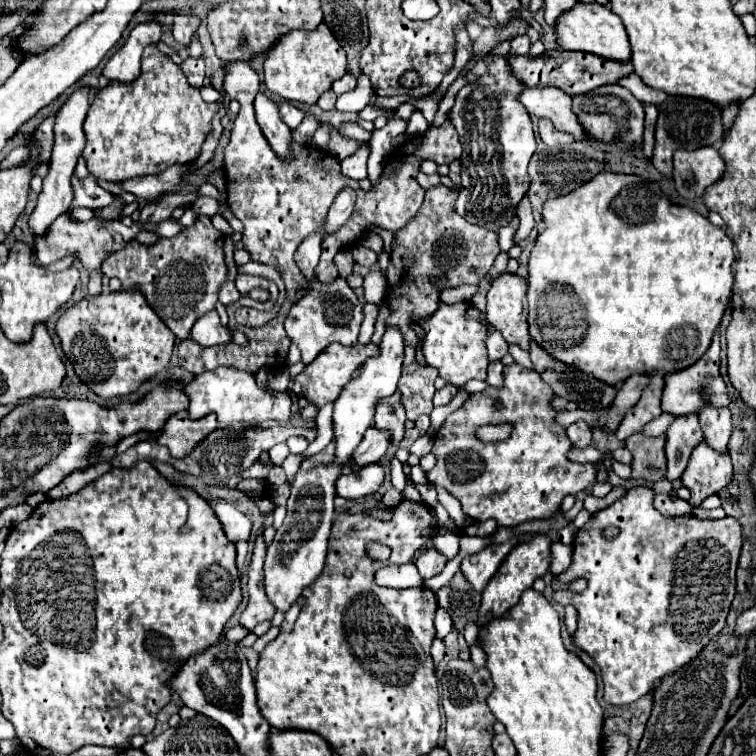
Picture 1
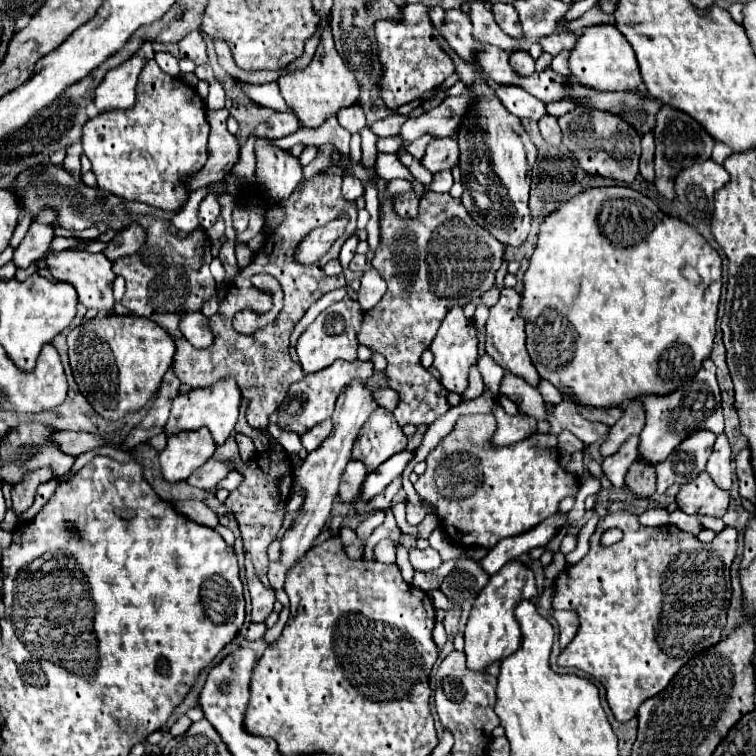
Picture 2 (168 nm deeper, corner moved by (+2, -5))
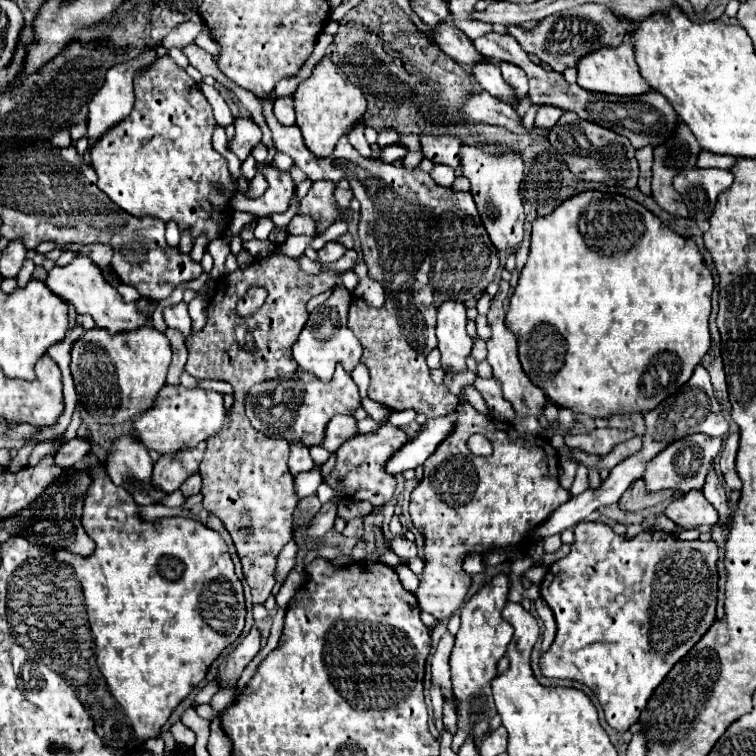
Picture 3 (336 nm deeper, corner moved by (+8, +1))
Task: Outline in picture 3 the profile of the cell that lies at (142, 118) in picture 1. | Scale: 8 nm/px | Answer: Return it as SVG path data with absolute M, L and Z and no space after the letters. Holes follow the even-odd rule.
M170 56L156 58L144 74L136 76L134 92L136 102L128 120L122 120L116 128L104 132L104 136L100 136L100 140L96 140L90 148L92 168L98 174L98 188L132 216L148 214L164 222L174 220L180 228L192 228L194 236L206 232L210 240L218 238L228 226L230 214L226 212L226 200L218 194L218 190L212 192L212 186L232 188L232 176L226 160L212 148L212 128L216 124L212 106L204 98L200 86L182 68L178 68Z

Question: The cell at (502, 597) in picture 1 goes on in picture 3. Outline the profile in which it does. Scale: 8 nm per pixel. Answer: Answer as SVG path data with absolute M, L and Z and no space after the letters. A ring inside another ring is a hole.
M496 574L486 586L482 586L462 608L462 626L456 634L456 644L450 656L452 666L452 688L460 700L460 718L458 732L452 740L452 750L464 744L468 736L482 736L488 730L490 720L496 716L496 706L492 700L490 682L496 676L496 662L506 654L508 644L512 642L514 628L502 618L502 608L508 602L510 578L506 574Z

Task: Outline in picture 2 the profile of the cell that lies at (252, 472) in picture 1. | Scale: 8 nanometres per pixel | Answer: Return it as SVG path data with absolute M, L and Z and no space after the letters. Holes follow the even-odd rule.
M228 472L226 474L226 478L224 480L220 480L212 490L208 490L210 494L216 494L218 490L228 490L228 492L232 492L236 486L238 486L238 482L242 480L242 476L238 474L238 472Z

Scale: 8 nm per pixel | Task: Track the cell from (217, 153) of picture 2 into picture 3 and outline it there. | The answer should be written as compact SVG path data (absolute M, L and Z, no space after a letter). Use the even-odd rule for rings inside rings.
M236 118L234 126L236 126L236 134L228 142L228 150L234 152L240 160L246 160L246 156L252 152L252 148L260 142L262 132L252 120L246 120L246 118Z

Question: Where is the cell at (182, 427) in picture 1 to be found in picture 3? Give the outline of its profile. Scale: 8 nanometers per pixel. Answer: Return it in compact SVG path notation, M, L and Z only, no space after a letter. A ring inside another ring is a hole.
M200 442L196 448L184 448L180 456L160 456L154 464L154 484L164 492L174 492L182 482L198 470L198 464L204 456L206 442Z

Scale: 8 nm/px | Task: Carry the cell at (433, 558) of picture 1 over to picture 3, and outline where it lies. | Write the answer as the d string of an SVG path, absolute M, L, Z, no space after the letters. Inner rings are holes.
M398 536L394 540L390 540L390 548L394 554L398 554L400 558L416 558L418 556L418 548L414 542L410 542L404 536Z

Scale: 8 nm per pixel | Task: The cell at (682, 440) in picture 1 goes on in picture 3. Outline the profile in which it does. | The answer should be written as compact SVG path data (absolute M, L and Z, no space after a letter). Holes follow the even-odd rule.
M692 434L692 436L686 436L682 440L672 442L668 448L664 448L656 456L656 460L652 460L652 464L646 466L646 472L642 476L646 480L646 488L650 492L660 492L660 490L666 490L666 488L680 490L680 492L688 492L688 490L694 490L694 488L700 490L702 484L704 484L704 478L710 470L710 462L720 452L720 444L722 444L722 438L704 436L704 434Z

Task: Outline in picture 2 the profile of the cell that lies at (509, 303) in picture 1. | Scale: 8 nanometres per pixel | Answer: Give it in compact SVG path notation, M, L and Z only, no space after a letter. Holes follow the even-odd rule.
M504 288L500 294L500 300L490 308L490 316L488 316L488 324L486 324L486 352L488 356L492 356L492 360L502 366L504 370L512 372L514 376L520 376L522 380L526 380L530 386L538 388L540 384L540 376L536 372L536 368L530 362L530 356L526 352L526 336L524 336L524 322L518 316L520 310L520 294L514 288Z

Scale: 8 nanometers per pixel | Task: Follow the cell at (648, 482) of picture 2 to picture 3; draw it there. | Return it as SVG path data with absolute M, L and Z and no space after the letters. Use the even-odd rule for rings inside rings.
M634 480L632 486L628 488L628 492L624 492L624 496L620 498L620 508L628 510L628 512L634 512L634 510L644 510L644 508L650 508L654 504L658 504L662 498L658 494L652 494L644 488L644 480Z

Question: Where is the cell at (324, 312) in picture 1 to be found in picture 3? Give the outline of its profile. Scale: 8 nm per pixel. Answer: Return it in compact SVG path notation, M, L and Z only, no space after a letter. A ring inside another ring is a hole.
M336 288L334 294L322 304L318 306L310 318L308 324L302 328L296 344L294 344L294 360L298 362L298 366L306 372L316 374L320 380L328 382L334 374L334 366L338 362L344 364L344 368L348 372L354 370L354 366L360 362L362 358L362 346L358 342L358 338L354 336L354 332L346 326L348 324L348 308L350 308L350 292L346 288Z

